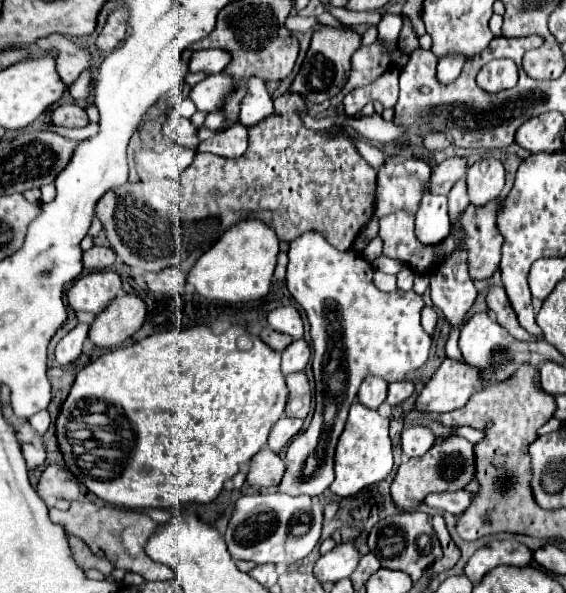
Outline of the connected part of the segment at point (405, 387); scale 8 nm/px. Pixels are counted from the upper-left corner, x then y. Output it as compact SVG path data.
M402 381L402 383L390 383L388 385L388 397L386 397L386 403L390 407L394 405L400 405L404 399L408 399L414 391L414 383L412 381Z

